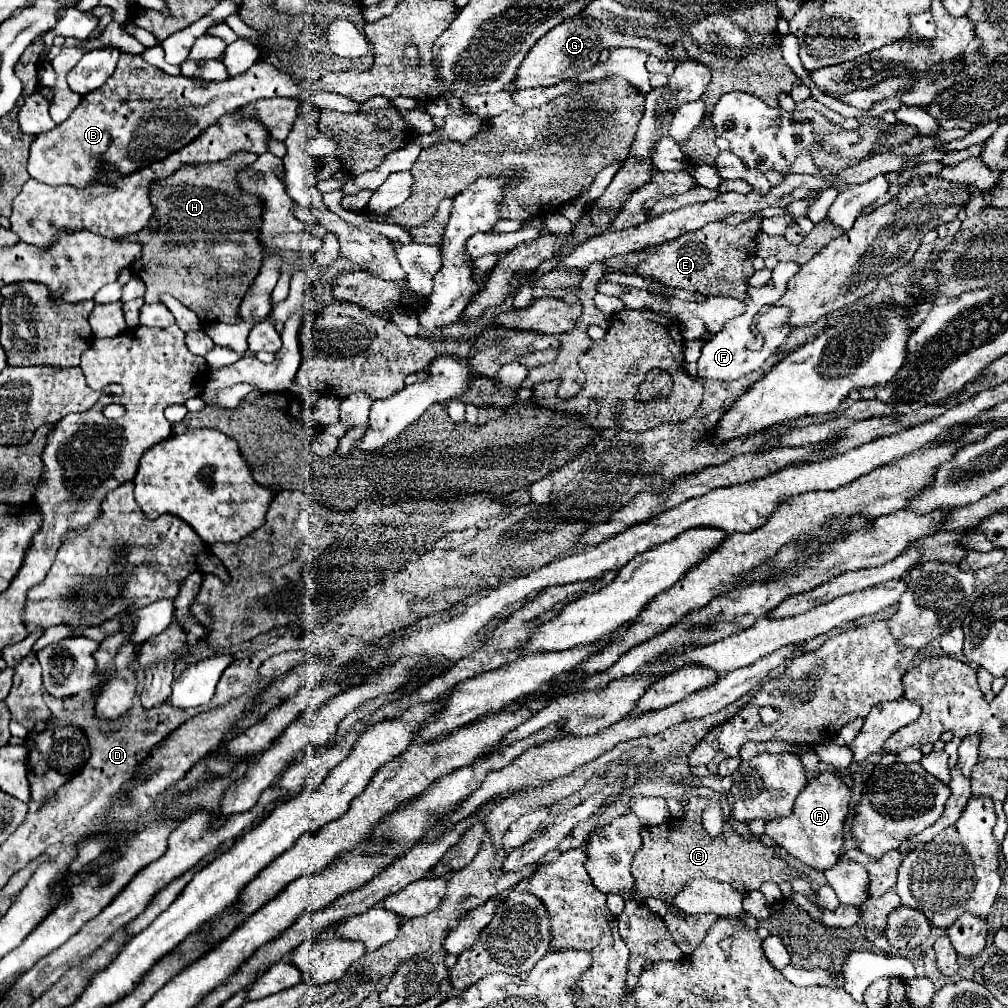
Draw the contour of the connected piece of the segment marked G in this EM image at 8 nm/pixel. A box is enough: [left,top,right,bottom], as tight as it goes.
[514,17,628,91]

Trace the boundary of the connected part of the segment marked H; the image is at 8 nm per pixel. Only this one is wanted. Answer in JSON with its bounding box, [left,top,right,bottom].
[128,153,264,325]

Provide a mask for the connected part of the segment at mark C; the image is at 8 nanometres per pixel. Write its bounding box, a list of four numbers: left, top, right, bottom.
[632,797,804,899]

